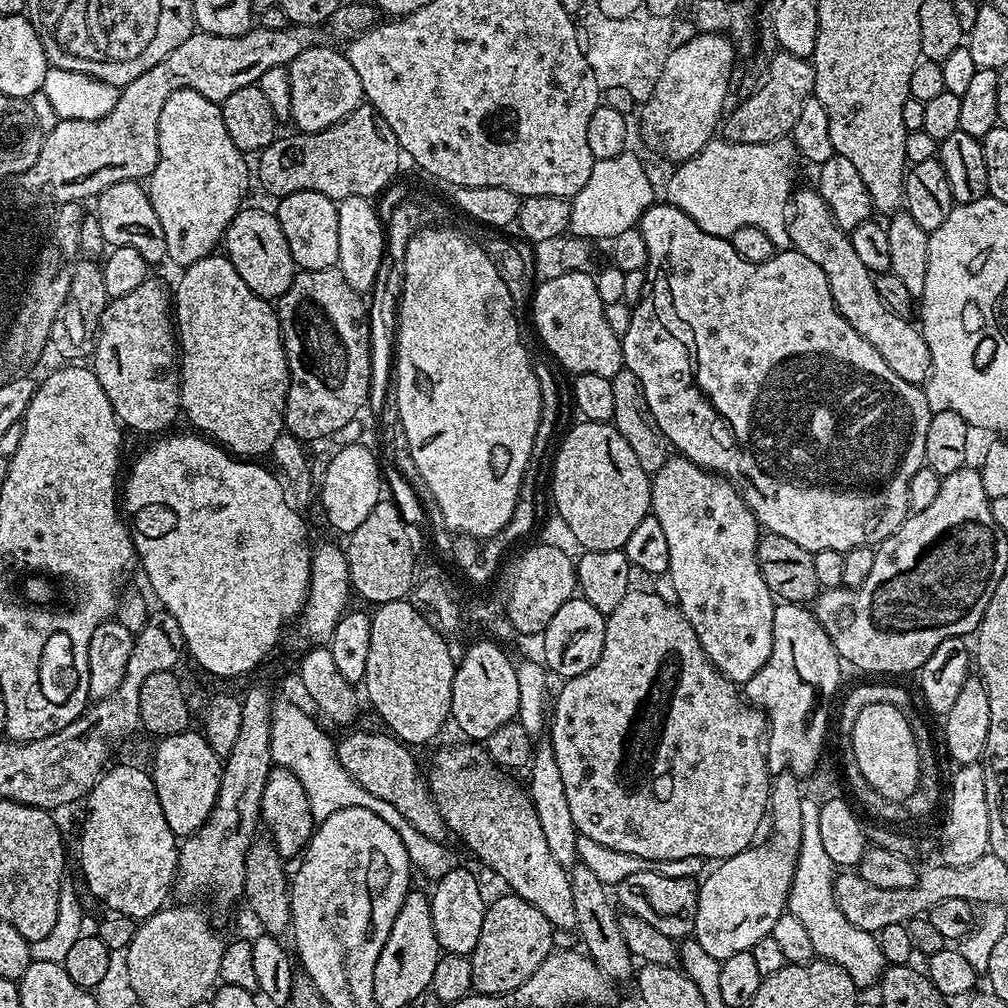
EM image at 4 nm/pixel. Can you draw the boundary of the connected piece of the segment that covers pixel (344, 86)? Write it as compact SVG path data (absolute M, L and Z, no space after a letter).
M332 46L307 48L287 65L290 74L290 120L301 132L326 130L346 118L359 104L365 103L358 70L350 66L343 51L335 52L334 49Z

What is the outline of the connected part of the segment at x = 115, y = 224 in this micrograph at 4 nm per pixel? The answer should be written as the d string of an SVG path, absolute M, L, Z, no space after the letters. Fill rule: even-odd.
M141 181L114 182L114 186L106 186L106 190L98 193L94 203L94 214L98 218L98 226L102 226L105 245L113 248L130 246L138 250L138 254L142 254L150 266L165 263L168 255L166 234L162 234L162 222L158 222L158 214L154 214L147 187Z

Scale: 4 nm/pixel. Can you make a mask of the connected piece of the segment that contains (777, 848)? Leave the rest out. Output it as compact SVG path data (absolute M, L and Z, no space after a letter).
M770 788L768 818L772 827L772 836L768 842L754 844L742 854L732 855L730 859L721 861L715 867L717 868L715 872L709 871L703 877L704 882L699 883L695 930L692 936L706 954L710 954L718 961L732 957L736 953L751 951L762 938L771 935L774 924L786 910L793 870L796 868L796 854L801 844L802 816L796 816L796 832L788 836L788 824L780 824L780 820L784 820L784 808L776 808L776 791Z

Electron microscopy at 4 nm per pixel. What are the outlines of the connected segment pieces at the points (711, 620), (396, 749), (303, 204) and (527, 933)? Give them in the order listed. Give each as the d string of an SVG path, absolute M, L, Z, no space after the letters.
M679 454L669 455L667 462L662 466L662 470L658 470L651 477L652 481L652 506L651 515L658 518L663 532L666 534L666 546L670 546L670 562L668 563L667 579L672 579L672 588L676 591L674 595L675 603L678 605L680 612L690 622L690 626L694 630L694 634L698 638L698 642L702 646L708 661L715 666L718 671L732 681L737 686L747 684L750 678L754 678L754 674L758 674L758 670L762 670L762 666L766 666L766 662L770 658L770 650L772 649L772 639L774 638L774 610L777 601L774 599L772 591L766 586L766 582L760 573L758 566L758 558L756 557L756 547L762 535L762 529L756 523L756 516L748 508L748 503L740 497L736 487L733 486L731 480L717 476L714 472L709 472L707 468L698 466L694 462L690 462L685 456Z
M387 731L352 732L349 736L339 737L335 745L337 760L346 768L357 782L385 802L390 802L415 829L426 835L428 839L441 842L449 839L447 822L438 810L436 800L432 797L429 781L420 773L420 764L411 747L404 741L396 739Z
M295 192L279 197L274 211L286 234L286 243L290 245L290 254L297 269L313 272L337 267L338 252L338 210L337 201L317 192Z
M507 894L489 903L482 918L482 934L478 934L478 946L472 951L472 986L482 994L498 996L513 992L554 950L554 929L546 914L520 896Z

